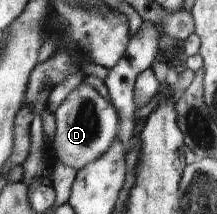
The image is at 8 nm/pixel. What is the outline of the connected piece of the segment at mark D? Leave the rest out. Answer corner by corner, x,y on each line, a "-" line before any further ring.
86,82
72,90
55,110
56,134
52,138
51,153
62,164
79,171
86,164
100,159
113,146
120,130
120,114
111,102
100,96
98,91

